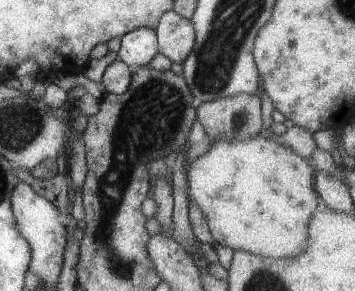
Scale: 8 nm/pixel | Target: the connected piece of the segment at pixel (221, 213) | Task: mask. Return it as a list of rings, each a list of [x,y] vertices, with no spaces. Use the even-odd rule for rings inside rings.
[[[266,132],[241,139],[228,139],[219,134],[211,140],[205,154],[193,158],[185,172],[186,195],[203,214],[215,244],[232,250],[270,258],[299,256],[307,246],[307,222],[311,212],[322,207],[321,197],[314,188],[313,165],[292,149],[274,142]]]

